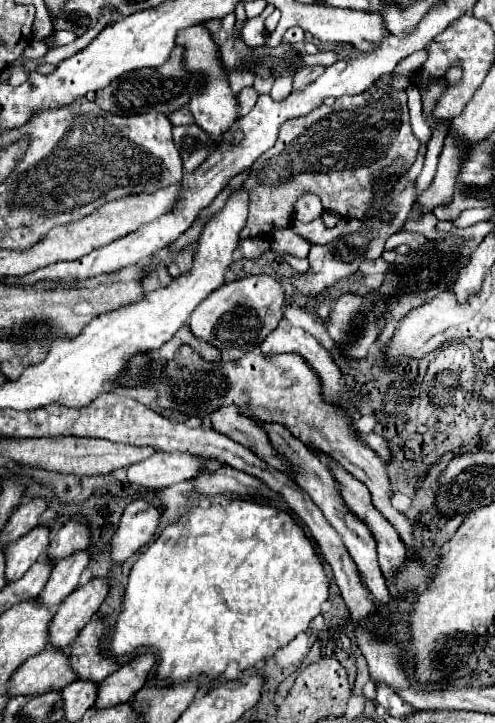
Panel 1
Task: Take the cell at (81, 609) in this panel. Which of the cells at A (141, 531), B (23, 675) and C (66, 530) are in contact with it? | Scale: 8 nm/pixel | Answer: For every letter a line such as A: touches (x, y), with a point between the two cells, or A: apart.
A: apart
B: touches (56, 647)
C: apart

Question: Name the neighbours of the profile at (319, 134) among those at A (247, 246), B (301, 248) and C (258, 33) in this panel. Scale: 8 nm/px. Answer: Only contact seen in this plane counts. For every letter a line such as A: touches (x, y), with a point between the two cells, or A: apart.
A: touches (254, 237)
B: touches (278, 229)
C: apart

